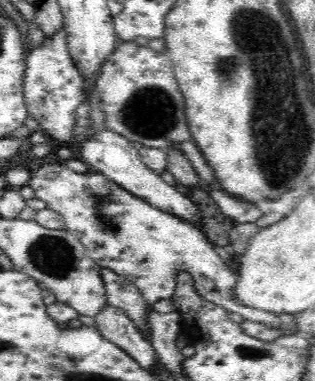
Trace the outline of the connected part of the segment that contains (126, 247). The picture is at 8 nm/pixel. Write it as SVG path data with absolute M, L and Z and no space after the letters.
M44 164L32 174L28 184L33 189L35 197L45 201L50 210L57 211L64 218L65 230L80 239L84 244L87 256L91 257L100 268L112 269L117 275L128 279L140 291L148 305L152 306L161 300L171 299L177 287L178 275L186 272L192 277L196 292L204 301L224 307L230 314L237 313L248 321L263 323L270 329L277 329L284 338L298 332L297 328L286 329L278 315L242 306L236 302L234 291L236 291L236 283L239 278L231 271L223 254L220 254L221 250L209 242L206 234L200 230L200 226L174 216L174 214L156 209L156 206L152 206L142 198L137 198L136 195L128 192L100 172L87 171L81 174L68 169L64 164Z

